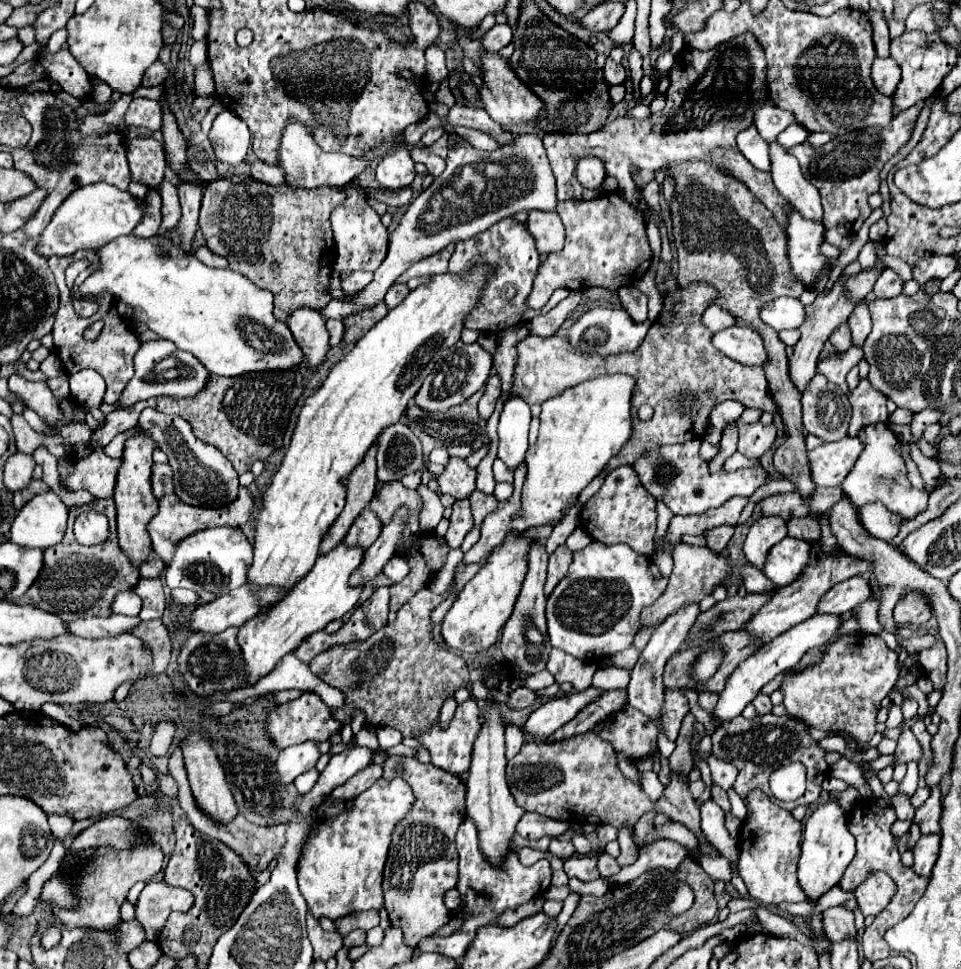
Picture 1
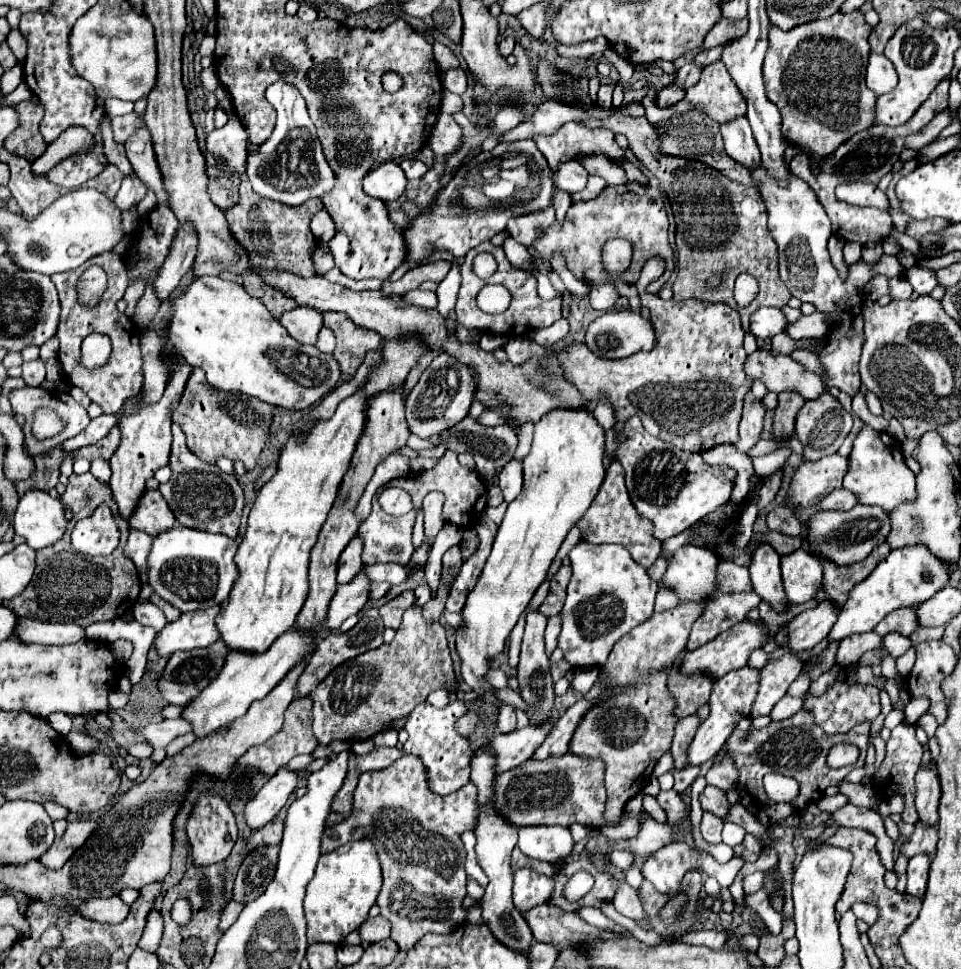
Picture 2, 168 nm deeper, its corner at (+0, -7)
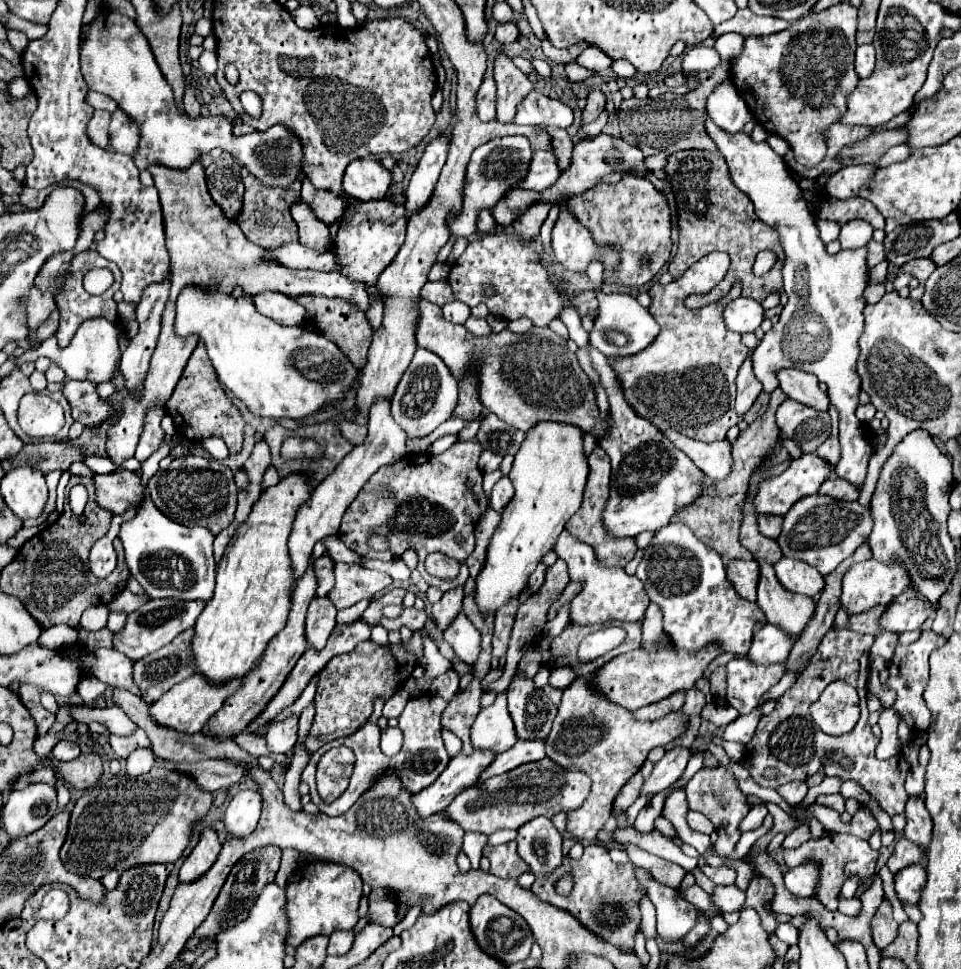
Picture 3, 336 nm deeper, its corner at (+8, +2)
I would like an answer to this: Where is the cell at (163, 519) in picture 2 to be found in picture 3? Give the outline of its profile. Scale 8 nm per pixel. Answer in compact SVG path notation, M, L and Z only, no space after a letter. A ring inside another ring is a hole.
M115 470L111 474L93 474L95 482L95 502L97 506L123 514L127 504L139 504L145 488L141 486L141 478L129 470Z

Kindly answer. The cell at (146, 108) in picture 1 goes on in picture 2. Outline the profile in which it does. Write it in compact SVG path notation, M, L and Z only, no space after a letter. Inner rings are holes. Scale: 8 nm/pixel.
M129 113L129 115L123 115L123 117L113 117L111 119L111 125L113 125L113 135L115 135L115 141L117 143L125 143L125 139L135 133L135 127L145 127L145 119Z

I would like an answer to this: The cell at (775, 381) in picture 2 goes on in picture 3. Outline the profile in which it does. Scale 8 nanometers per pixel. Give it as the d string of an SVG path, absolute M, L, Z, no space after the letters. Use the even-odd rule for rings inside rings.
M797 368L779 370L779 386L789 398L805 406L811 406L819 412L827 412L831 406L829 396L819 388L817 378L809 372L803 372Z

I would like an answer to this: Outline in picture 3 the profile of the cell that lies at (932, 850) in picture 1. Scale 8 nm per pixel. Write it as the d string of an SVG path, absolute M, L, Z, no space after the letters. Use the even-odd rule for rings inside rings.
M913 864L895 874L895 894L901 904L919 904L921 890L925 886L925 868L921 864Z

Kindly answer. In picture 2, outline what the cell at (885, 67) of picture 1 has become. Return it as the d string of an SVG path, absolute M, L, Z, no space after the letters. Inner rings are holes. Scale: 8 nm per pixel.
M871 53L869 65L867 65L867 87L875 95L883 95L893 91L897 85L897 71L893 63L885 55Z

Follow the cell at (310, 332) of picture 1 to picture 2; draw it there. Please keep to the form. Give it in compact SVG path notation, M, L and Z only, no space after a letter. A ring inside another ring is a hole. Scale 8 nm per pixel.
M297 307L279 317L279 323L289 335L305 345L315 345L319 329L323 327L323 315L311 307Z

